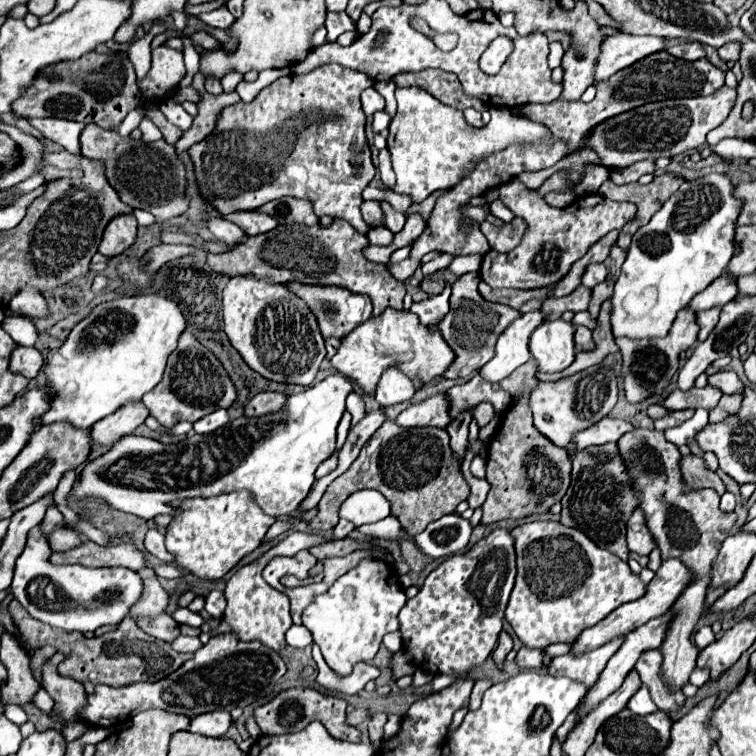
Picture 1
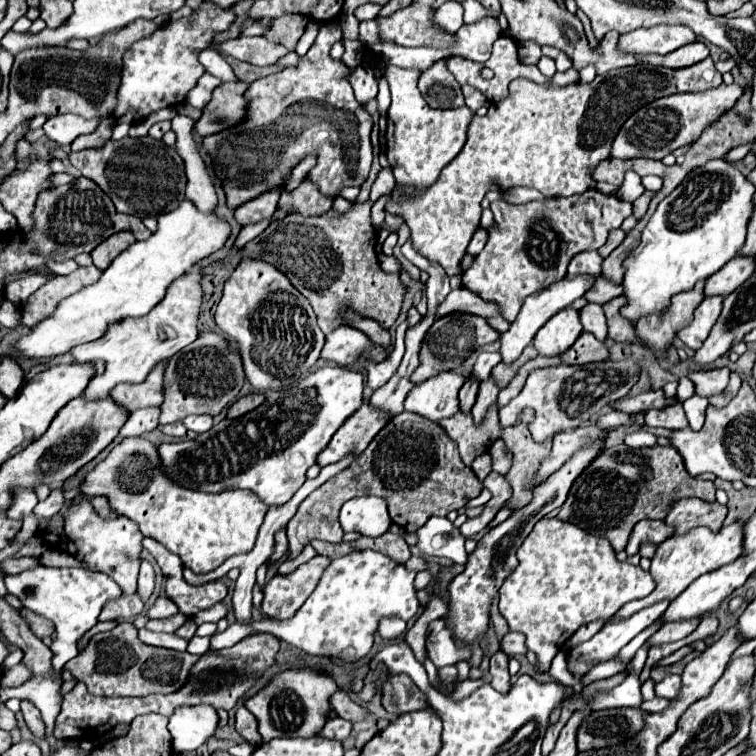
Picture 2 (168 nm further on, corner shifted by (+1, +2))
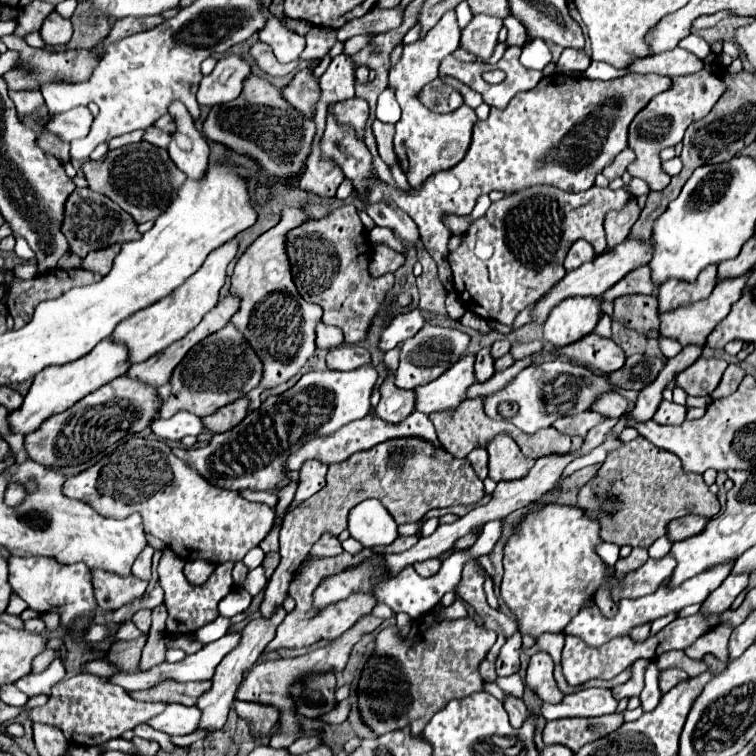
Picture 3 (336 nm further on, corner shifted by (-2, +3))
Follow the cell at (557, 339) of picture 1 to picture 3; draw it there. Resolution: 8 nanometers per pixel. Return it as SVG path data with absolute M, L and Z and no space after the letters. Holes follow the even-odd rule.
M572 298L562 300L544 322L544 340L554 346L562 348L568 346L582 336L590 334L600 318L600 298Z

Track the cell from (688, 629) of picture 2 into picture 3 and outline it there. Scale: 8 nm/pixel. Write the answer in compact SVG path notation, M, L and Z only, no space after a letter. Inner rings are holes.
M740 574L740 576L728 576L714 592L710 592L710 596L702 602L700 606L700 614L722 614L730 608L730 604L734 602L734 598L746 588L748 584L748 574Z

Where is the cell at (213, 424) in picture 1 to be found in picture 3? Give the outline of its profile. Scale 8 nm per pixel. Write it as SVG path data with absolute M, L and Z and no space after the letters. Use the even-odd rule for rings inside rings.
M178 412L176 416L162 420L158 418L152 424L152 432L160 438L168 438L168 440L182 440L184 436L192 434L198 436L204 430L204 424L198 416L190 414L190 412Z

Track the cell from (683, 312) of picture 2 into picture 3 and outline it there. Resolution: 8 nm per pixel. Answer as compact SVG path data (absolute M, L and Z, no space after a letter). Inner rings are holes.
M716 266L704 268L694 284L682 284L678 280L668 280L658 290L658 312L670 312L676 306L688 306L692 302L704 300L716 286Z

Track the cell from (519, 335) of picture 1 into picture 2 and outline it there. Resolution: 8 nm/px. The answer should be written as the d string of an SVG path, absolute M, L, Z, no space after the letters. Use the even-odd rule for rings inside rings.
M565 275L561 281L551 283L547 289L541 289L539 293L531 293L531 295L525 299L525 303L523 303L523 307L521 307L517 319L515 319L515 321L511 323L511 327L501 335L501 355L503 355L503 363L513 363L513 361L523 353L523 349L533 341L535 333L537 333L557 311L565 309L565 307L571 305L575 299L583 297L583 295L593 287L595 279L597 279L595 275L575 275L575 277Z

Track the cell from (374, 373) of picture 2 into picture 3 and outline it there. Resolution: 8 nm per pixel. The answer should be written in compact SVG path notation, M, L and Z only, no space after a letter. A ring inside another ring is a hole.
M344 344L340 348L330 350L326 362L330 370L356 370L360 366L372 364L372 358L370 358L370 352L362 346Z

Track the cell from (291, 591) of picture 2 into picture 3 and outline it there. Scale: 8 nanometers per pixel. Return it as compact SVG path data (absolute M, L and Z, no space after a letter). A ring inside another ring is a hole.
M278 606L278 608L272 612L270 618L264 618L264 616L262 616L262 618L254 618L254 620L248 622L248 626L244 628L242 642L240 642L230 654L226 654L226 656L222 658L222 662L218 664L218 668L216 668L216 672L214 672L210 690L206 690L206 692L198 698L198 704L196 704L196 706L202 708L202 728L220 730L220 728L224 726L226 716L228 716L228 712L230 712L230 708L232 708L234 694L236 694L236 690L238 690L238 686L240 686L240 682L242 682L242 674L244 674L246 670L250 670L250 668L258 662L258 658L260 658L264 646L274 638L274 632L276 632L276 628L280 626L280 622L282 622L284 618L286 618L286 610L284 610L282 606Z

